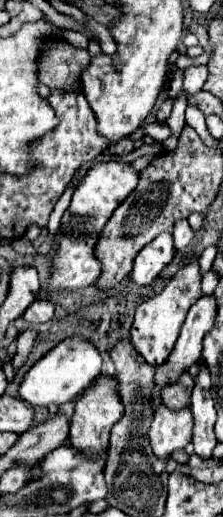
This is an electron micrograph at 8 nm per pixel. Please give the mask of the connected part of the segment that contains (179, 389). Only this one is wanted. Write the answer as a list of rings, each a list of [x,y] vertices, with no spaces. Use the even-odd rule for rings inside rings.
[[[185,370],[185,372],[181,372],[181,376],[175,382],[165,384],[161,390],[163,404],[171,406],[171,410],[177,410],[179,406],[189,406],[191,382],[193,382],[193,378],[191,378],[189,370]]]

